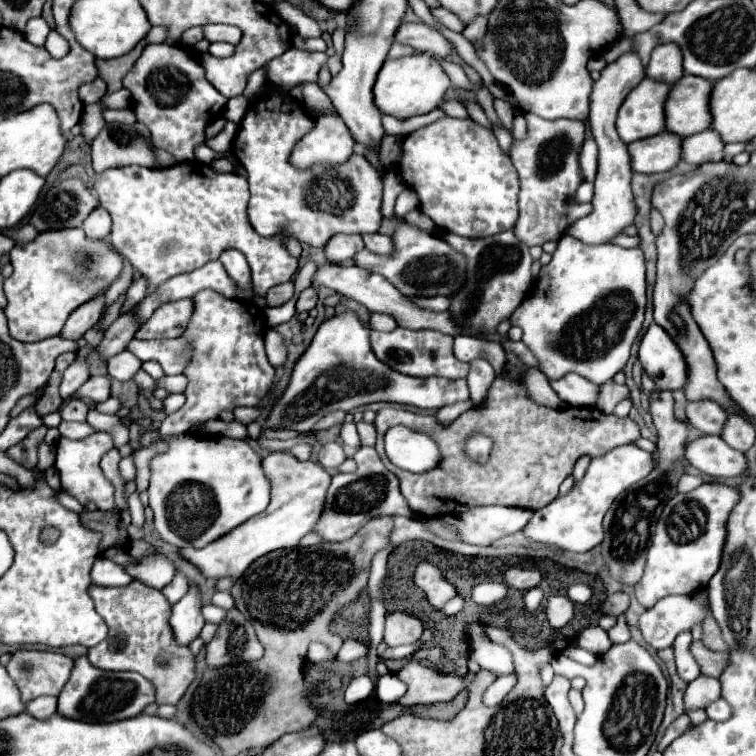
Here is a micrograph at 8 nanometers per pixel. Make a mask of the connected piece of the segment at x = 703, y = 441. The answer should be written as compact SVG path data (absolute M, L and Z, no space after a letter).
M700 436L686 446L688 462L704 474L716 480L736 478L748 470L748 460L744 452L730 448L722 438Z

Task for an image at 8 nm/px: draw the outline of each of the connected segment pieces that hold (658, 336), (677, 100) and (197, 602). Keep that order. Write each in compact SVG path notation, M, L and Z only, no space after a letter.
M650 324L640 340L638 358L660 390L682 390L686 378L684 356L660 326Z
M684 74L680 82L672 86L666 102L666 128L682 138L698 134L712 124L710 94L714 82Z
M190 586L188 592L172 606L172 618L170 626L176 634L176 642L182 646L188 646L202 630L204 616L200 612L202 608L202 588Z

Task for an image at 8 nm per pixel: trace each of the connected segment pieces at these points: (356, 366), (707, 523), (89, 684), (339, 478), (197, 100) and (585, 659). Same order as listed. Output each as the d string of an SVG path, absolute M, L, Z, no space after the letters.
M344 310L324 320L302 358L296 362L290 384L270 412L272 428L310 432L312 426L332 410L350 412L372 402L396 402L420 410L440 410L442 406L468 400L466 378L414 378L400 374L380 362L370 346L370 326L354 310Z
M716 482L716 484L702 484L696 490L688 494L676 494L662 510L656 532L652 536L652 544L648 548L648 562L642 580L634 586L636 598L642 606L654 606L660 598L670 594L692 594L696 590L706 588L708 580L716 574L720 560L722 560L722 548L726 542L726 522L732 512L732 508L740 502L740 494L732 490L730 486Z
M86 656L74 664L72 676L58 696L58 712L82 722L114 722L140 714L154 702L154 686L138 672L106 672L94 668Z
M360 448L352 456L352 460L356 462L354 472L336 474L332 478L332 484L328 488L326 508L314 532L318 532L324 540L340 542L352 538L372 518L380 518L380 516L416 518L416 512L410 508L410 504L398 490L398 478L390 470L386 470L374 448Z
M166 42L144 48L134 68L126 74L124 88L132 92L132 110L138 122L150 130L154 146L170 152L178 162L194 158L194 148L206 140L206 124L220 116L228 102L228 98L204 78L204 68L194 54Z
M570 646L568 650L564 650L564 656L568 656L570 660L576 660L580 664L586 664L586 666L592 666L592 662L596 662L596 656L584 648L574 648Z

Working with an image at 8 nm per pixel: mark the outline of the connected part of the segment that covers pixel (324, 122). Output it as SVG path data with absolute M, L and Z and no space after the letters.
M322 116L316 118L314 130L296 144L290 160L298 168L310 168L318 162L340 164L352 156L354 144L340 116Z

